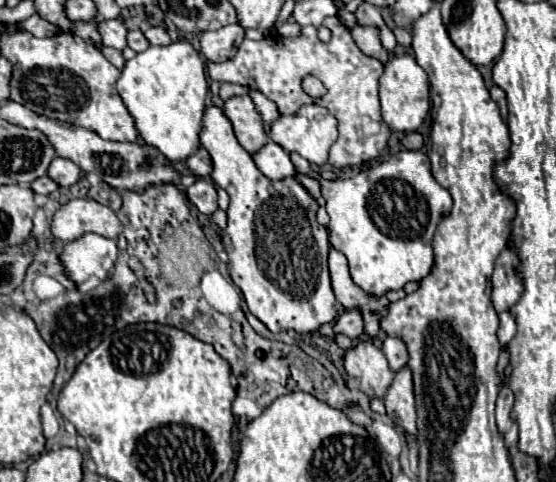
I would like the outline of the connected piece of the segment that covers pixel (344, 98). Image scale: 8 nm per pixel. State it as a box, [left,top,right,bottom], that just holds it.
[208,16,390,168]

